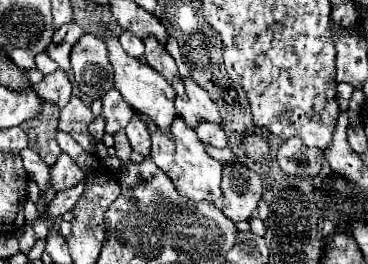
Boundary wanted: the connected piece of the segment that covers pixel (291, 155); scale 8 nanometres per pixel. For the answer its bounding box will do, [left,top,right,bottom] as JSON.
[278,137,322,177]

